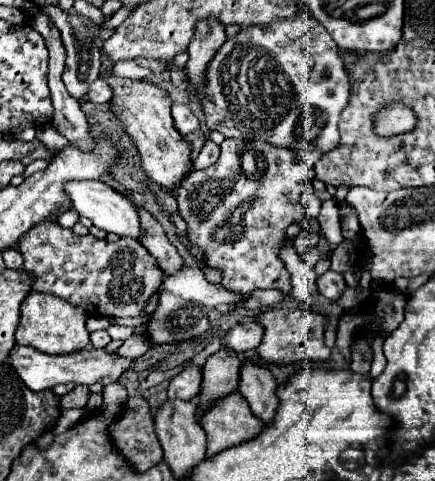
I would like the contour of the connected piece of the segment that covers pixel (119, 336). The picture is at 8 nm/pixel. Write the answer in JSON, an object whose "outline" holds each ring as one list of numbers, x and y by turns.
{"outline":[[109,326,109,330,107,330,109,334,111,334,111,338,113,340,125,340,127,336,133,336,133,332,135,332,135,328,131,328,131,326]]}

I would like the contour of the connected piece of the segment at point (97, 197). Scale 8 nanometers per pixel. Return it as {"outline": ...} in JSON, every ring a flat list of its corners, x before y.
{"outline":[[71,180,65,184,65,192,67,192,73,208,79,212,79,216,91,218,97,228,119,234,119,236,131,236,131,238,141,236,139,216,137,216,135,206,123,194,117,194,115,190,111,190,107,184,103,184,99,180,77,180,77,182]]}

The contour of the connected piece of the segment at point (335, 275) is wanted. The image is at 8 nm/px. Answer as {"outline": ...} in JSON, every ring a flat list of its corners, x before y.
{"outline":[[325,272,317,280,317,288,319,288,321,296,325,296,331,302,337,302,341,298,343,290,345,290,343,274,339,274,339,272]]}

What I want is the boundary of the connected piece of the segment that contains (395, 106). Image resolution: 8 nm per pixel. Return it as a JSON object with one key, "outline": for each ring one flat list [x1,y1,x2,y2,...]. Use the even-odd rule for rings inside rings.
{"outline":[[387,102,375,119,375,130,381,138,407,134,417,126,417,114,403,102]]}

